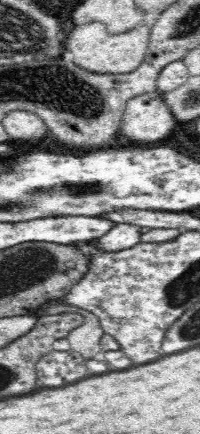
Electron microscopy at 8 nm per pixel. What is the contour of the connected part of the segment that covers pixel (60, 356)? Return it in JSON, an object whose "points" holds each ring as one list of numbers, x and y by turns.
{"points":[[50,351,36,363,36,387,63,387,87,377,86,359,77,351]]}

